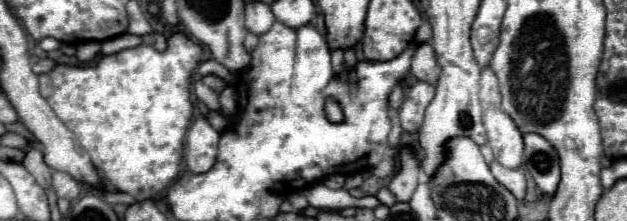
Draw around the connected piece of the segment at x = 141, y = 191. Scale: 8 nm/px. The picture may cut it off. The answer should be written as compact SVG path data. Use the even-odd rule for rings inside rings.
M175 33L167 45L165 53L139 45L101 57L95 67L57 65L51 73L37 75L39 95L67 125L61 133L77 137L105 179L137 201L153 199L177 177L183 135L193 115L189 87L201 49L181 33Z

